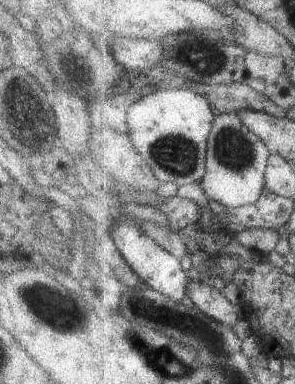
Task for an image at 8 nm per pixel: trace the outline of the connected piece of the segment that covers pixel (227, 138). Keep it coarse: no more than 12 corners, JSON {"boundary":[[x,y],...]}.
{"boundary":[[237,113],[218,115],[205,195],[226,208],[258,203],[267,143]]}

